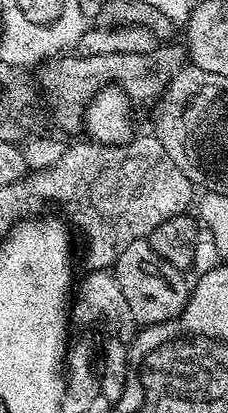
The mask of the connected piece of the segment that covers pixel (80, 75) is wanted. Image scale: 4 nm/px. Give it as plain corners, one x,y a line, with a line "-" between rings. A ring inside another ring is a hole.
178,43
157,46
146,54
64,54
53,58
43,65
38,72
38,83
43,95
52,103
52,116
56,124
68,138
76,138
79,132
85,131
84,110
103,88
113,86
121,88
133,105
148,104
159,101
168,84
175,78
180,69
185,67
186,52

